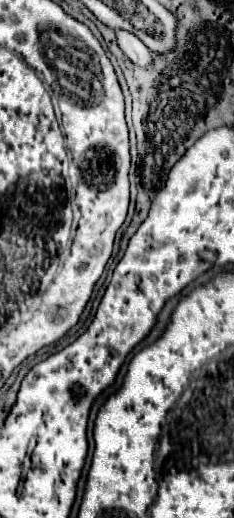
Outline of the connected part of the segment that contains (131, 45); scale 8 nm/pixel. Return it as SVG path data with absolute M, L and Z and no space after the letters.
M114 30L116 32L116 42L120 46L120 50L134 62L140 66L148 66L150 64L150 50L140 42L140 38L136 38L134 34L128 34L126 30Z

